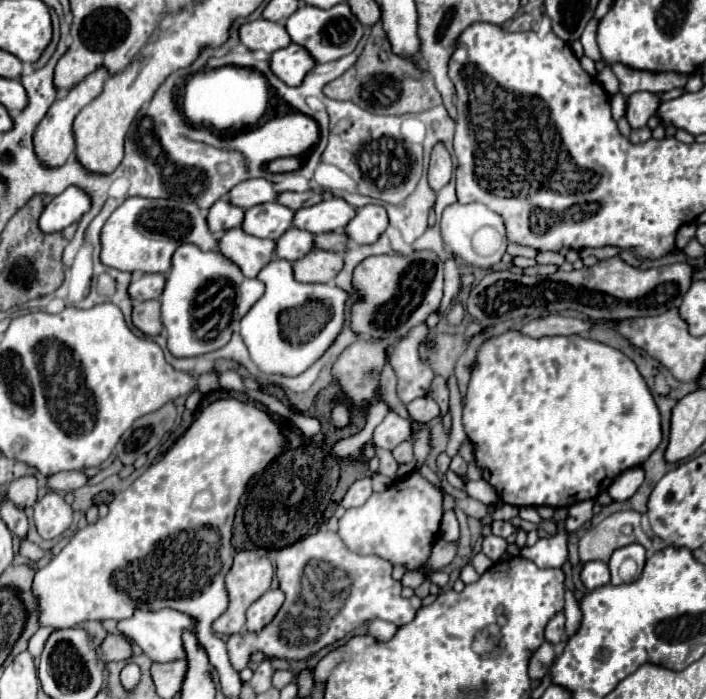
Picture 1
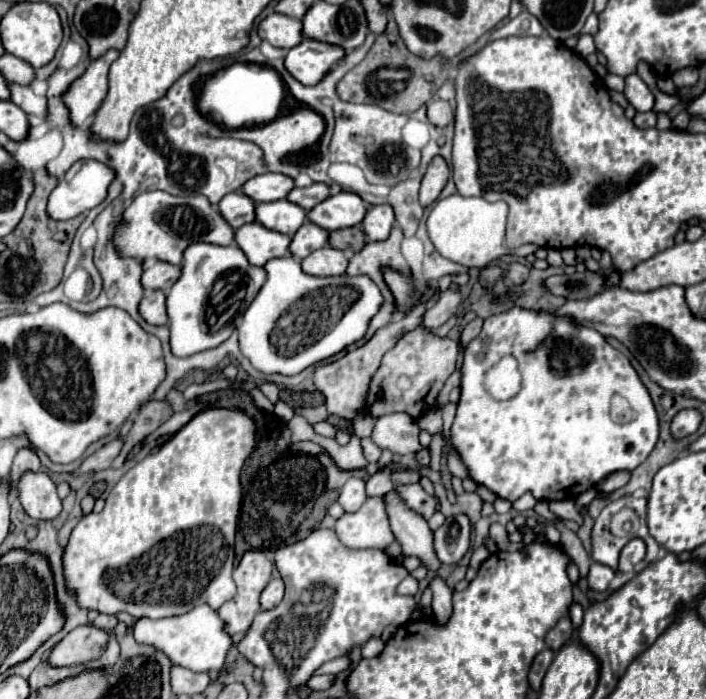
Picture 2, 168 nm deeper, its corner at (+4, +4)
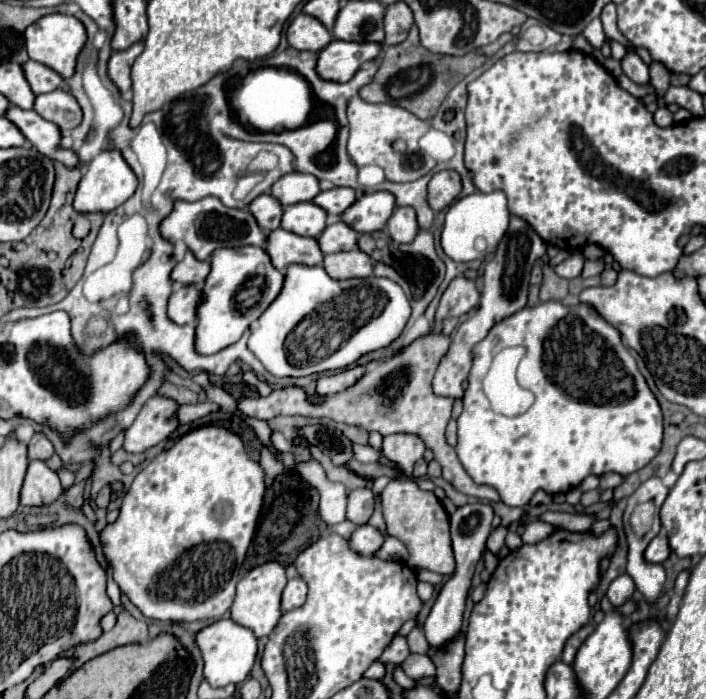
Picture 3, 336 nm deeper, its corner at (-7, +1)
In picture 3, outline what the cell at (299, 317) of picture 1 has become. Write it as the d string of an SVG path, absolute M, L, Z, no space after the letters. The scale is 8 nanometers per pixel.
M290 265L280 295L252 325L248 349L274 377L336 371L396 341L410 313L408 297L392 279L372 275L366 279L336 281L322 265Z

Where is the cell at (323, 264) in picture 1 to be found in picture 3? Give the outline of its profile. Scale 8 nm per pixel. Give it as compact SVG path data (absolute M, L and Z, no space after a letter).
M340 251L324 257L324 269L332 279L352 279L352 277L370 277L374 261L364 251Z

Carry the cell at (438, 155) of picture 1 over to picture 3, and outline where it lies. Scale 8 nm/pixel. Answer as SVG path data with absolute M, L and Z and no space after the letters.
M440 171L428 183L428 203L438 213L452 205L452 201L460 195L462 183L456 171Z

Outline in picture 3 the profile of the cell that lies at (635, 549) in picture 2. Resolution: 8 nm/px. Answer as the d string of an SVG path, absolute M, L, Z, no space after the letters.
M660 533L652 539L652 543L648 545L646 553L644 553L646 561L650 563L664 563L670 557L670 545L668 545L668 535Z

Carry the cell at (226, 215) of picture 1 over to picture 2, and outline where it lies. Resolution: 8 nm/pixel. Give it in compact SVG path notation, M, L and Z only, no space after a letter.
M231 192L231 194L223 196L221 202L217 204L217 208L219 208L221 216L225 216L225 220L231 228L239 228L239 226L255 220L255 202L241 192Z

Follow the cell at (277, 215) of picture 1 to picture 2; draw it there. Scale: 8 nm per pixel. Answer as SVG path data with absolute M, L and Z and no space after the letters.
M275 200L275 202L261 202L257 204L255 220L275 232L285 236L293 236L297 228L305 222L305 210L289 200Z

